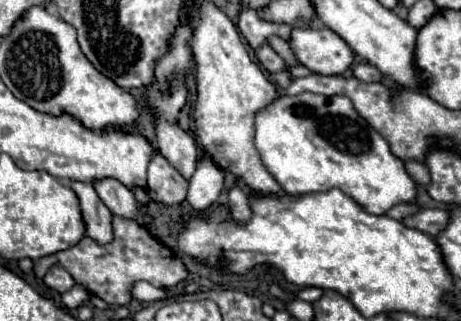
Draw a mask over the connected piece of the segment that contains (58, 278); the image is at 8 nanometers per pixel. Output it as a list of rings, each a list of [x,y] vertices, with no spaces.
[[[53,266],[53,268],[47,272],[47,276],[45,276],[45,284],[47,284],[49,288],[57,290],[59,294],[63,294],[63,292],[67,292],[67,290],[75,284],[75,280],[73,280],[73,276],[69,276],[69,272],[65,272],[65,268]]]

